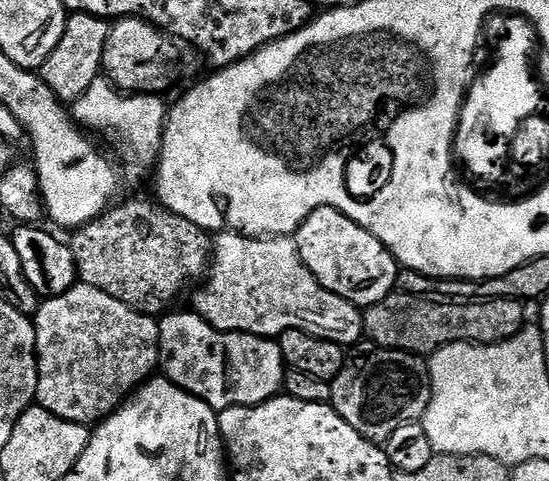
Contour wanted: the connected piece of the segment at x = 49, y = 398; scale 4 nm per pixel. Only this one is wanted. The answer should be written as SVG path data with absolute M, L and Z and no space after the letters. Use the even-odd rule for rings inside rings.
M75 283L64 294L43 299L32 319L38 347L37 403L68 422L97 425L121 408L131 393L151 379L159 367L158 320L153 315L129 308L124 302L104 294L104 290Z

